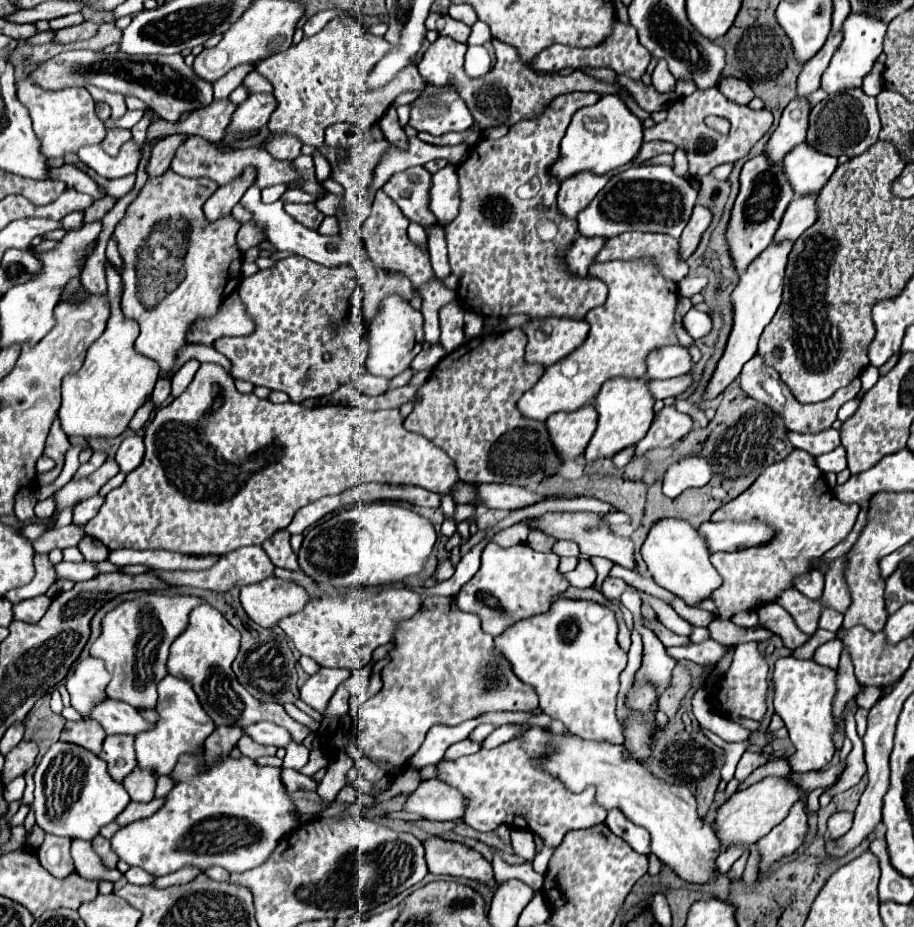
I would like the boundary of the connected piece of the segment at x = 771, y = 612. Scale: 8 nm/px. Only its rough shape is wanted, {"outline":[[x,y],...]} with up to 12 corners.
{"outline":[[779,603],[759,607],[765,627],[797,649],[809,635],[797,629],[793,617]]}

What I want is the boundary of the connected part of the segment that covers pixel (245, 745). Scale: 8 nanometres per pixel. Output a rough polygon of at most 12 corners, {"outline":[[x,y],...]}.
{"outline":[[247,735],[239,739],[239,751],[245,757],[259,759],[275,755],[275,747],[253,743]]}

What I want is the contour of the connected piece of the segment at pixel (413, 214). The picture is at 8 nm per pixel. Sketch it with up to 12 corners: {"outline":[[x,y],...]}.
{"outline":[[417,165],[393,175],[383,191],[411,223],[433,225],[431,173]]}

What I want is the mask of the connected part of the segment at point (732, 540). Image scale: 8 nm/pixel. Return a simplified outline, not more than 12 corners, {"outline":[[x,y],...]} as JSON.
{"outline":[[707,521],[697,529],[711,553],[767,543],[759,521]]}

